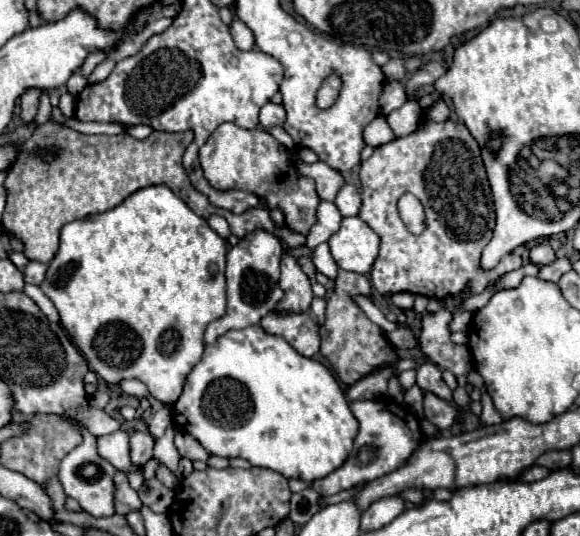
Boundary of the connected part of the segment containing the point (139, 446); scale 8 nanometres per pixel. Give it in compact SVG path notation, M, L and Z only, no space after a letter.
M136 430L130 436L130 460L132 466L144 466L152 458L152 448L154 448L154 438L144 432Z

